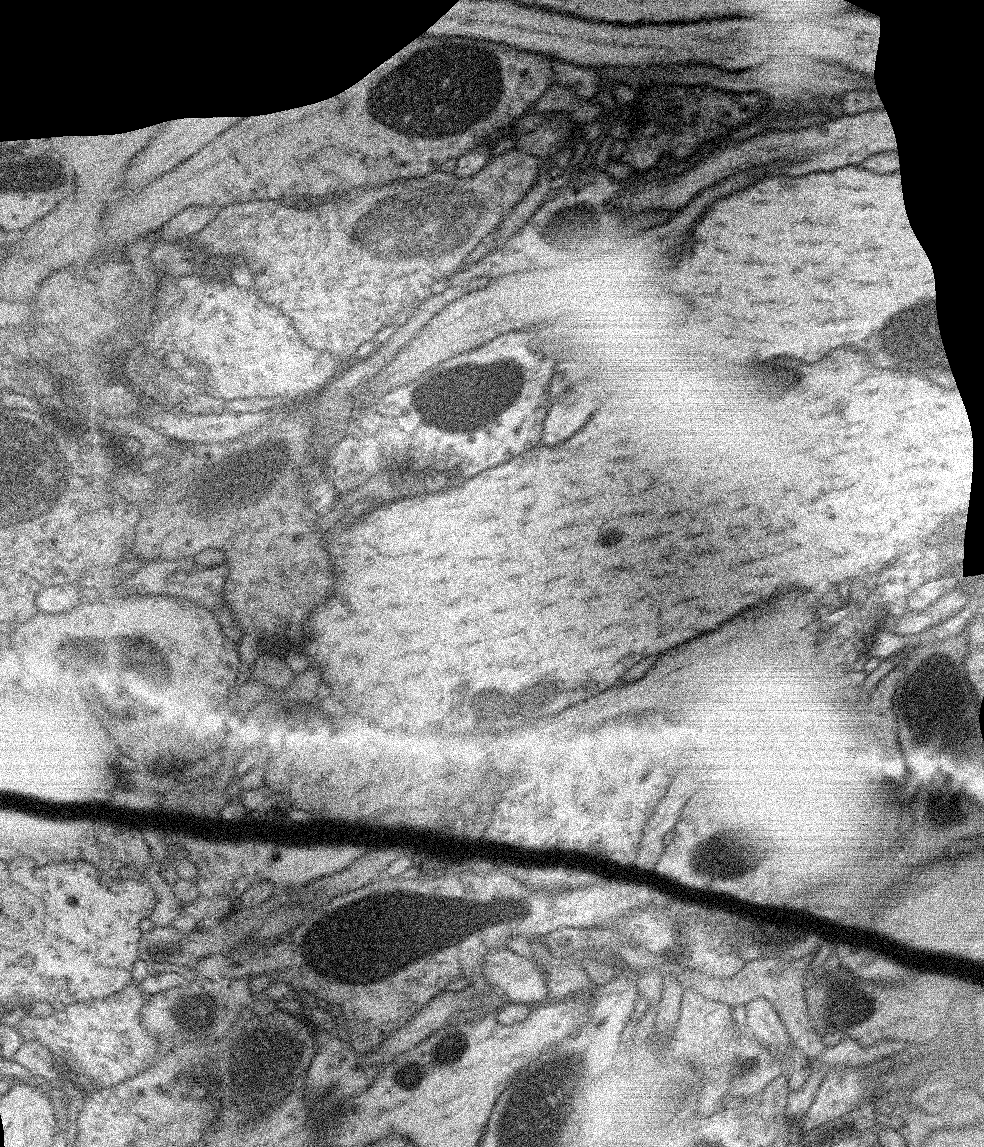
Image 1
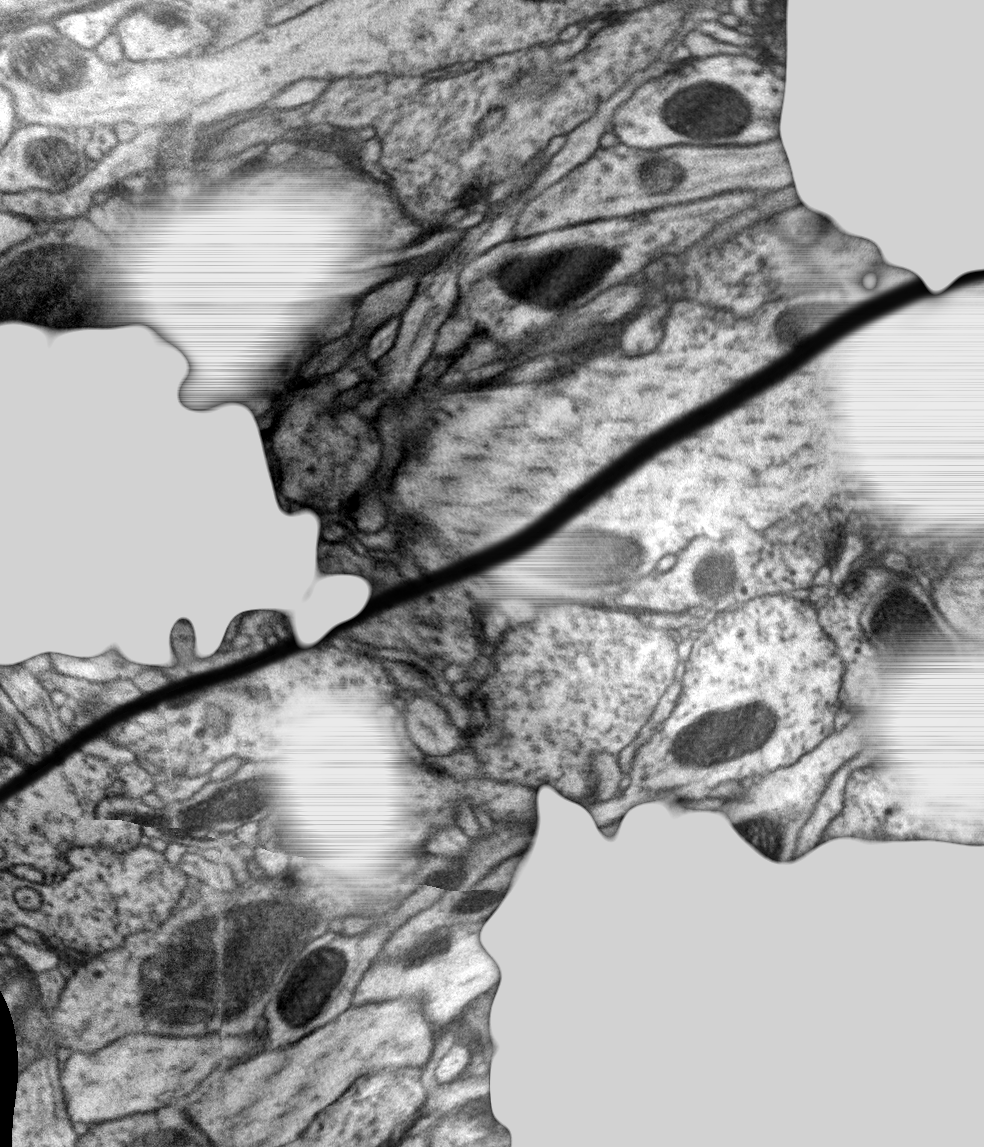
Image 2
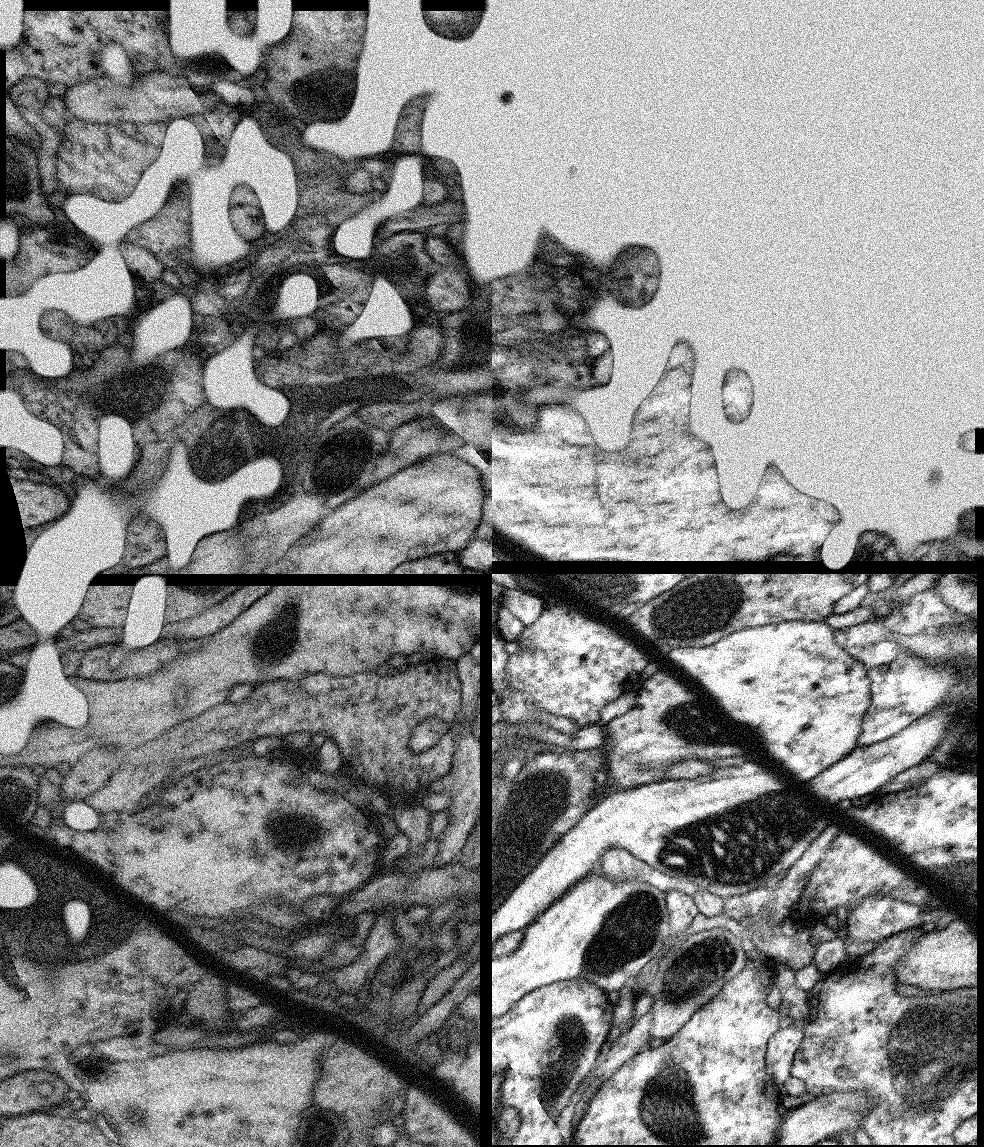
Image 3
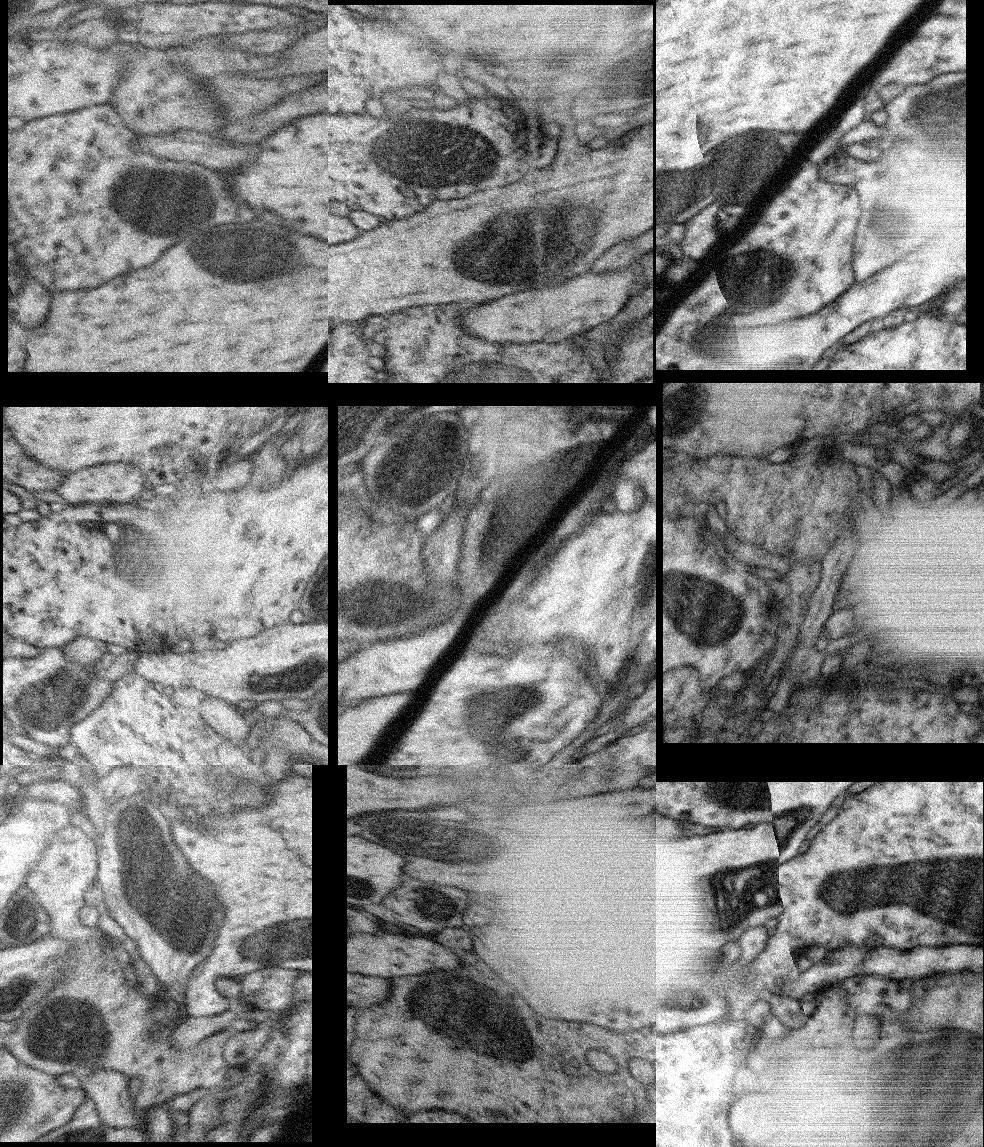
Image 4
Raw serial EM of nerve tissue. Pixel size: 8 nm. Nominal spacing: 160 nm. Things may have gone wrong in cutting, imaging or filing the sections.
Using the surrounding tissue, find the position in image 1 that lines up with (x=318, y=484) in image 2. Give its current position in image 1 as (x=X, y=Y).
(x=283, y=631)

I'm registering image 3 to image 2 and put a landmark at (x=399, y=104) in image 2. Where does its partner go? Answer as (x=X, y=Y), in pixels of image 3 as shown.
(x=340, y=704)

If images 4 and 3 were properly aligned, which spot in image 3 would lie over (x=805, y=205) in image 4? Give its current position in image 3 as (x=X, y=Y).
(x=811, y=673)

